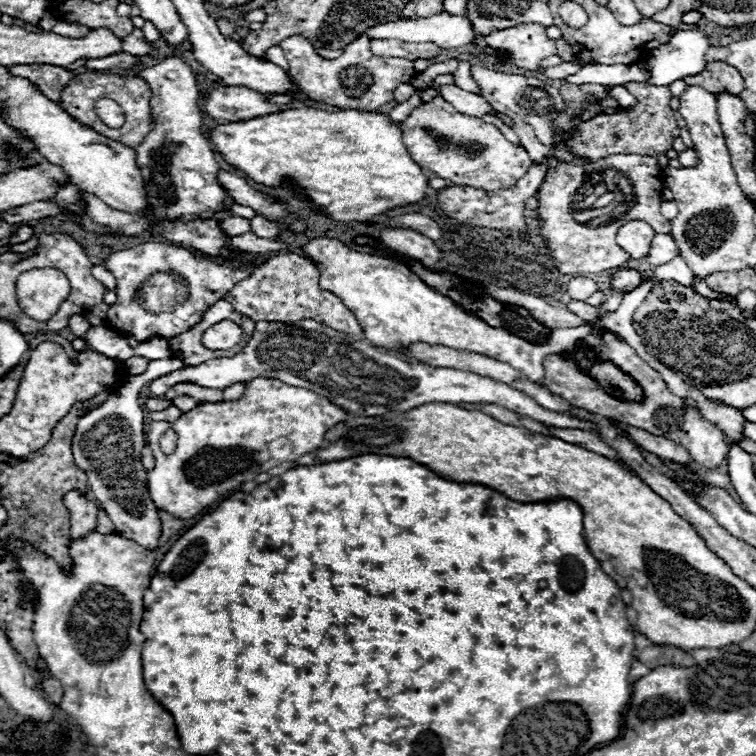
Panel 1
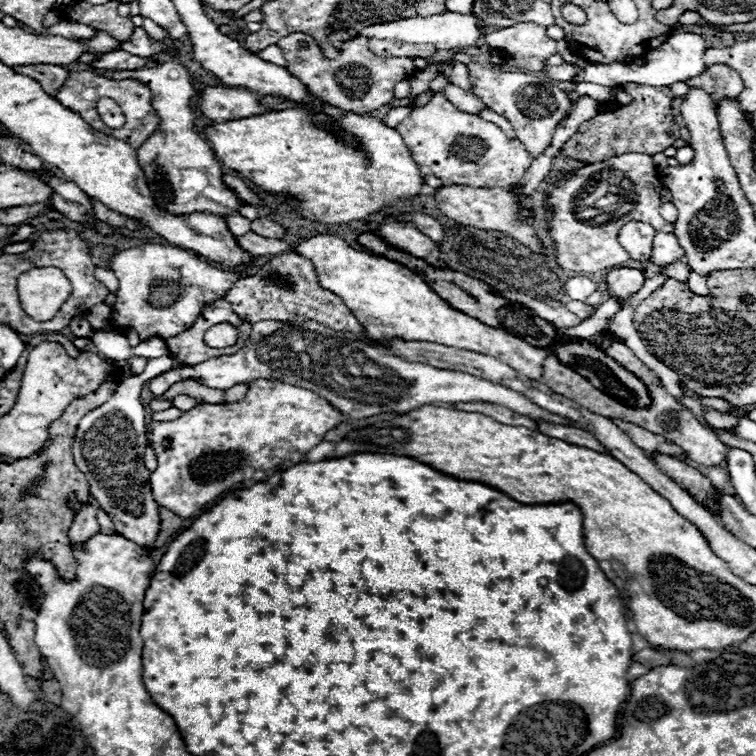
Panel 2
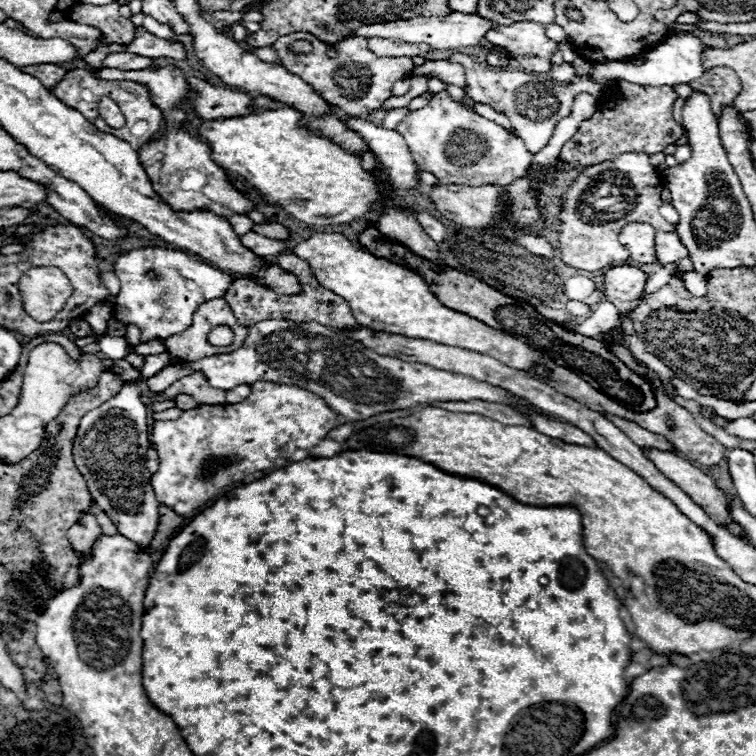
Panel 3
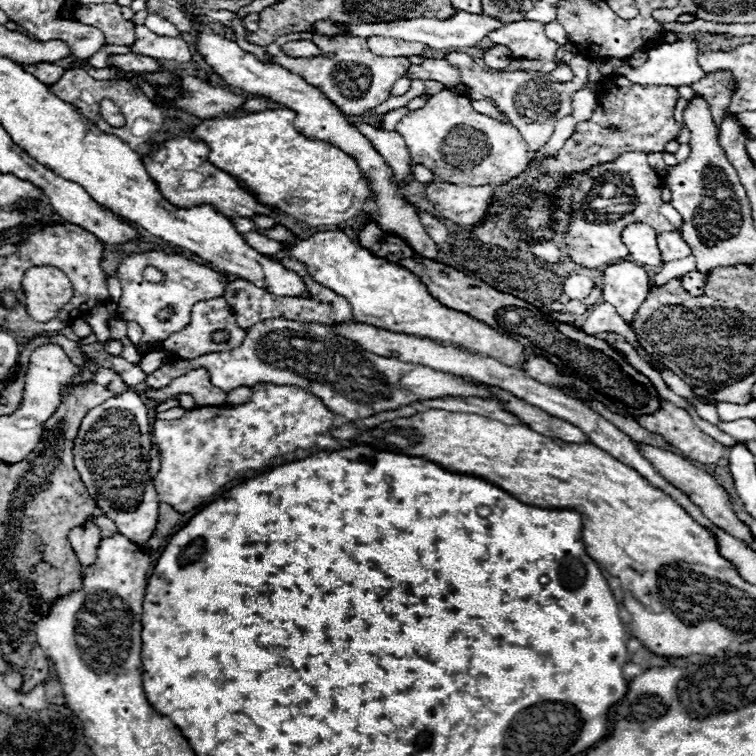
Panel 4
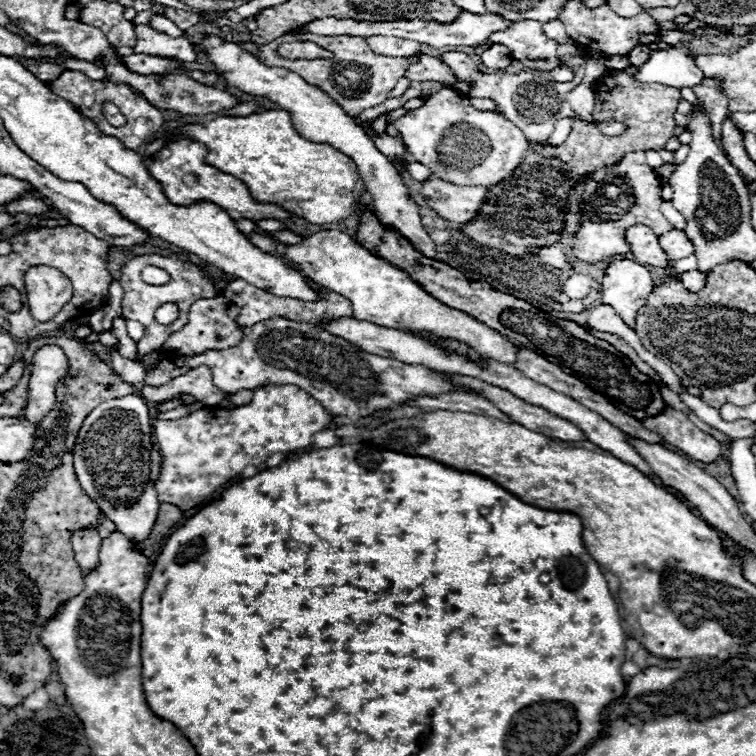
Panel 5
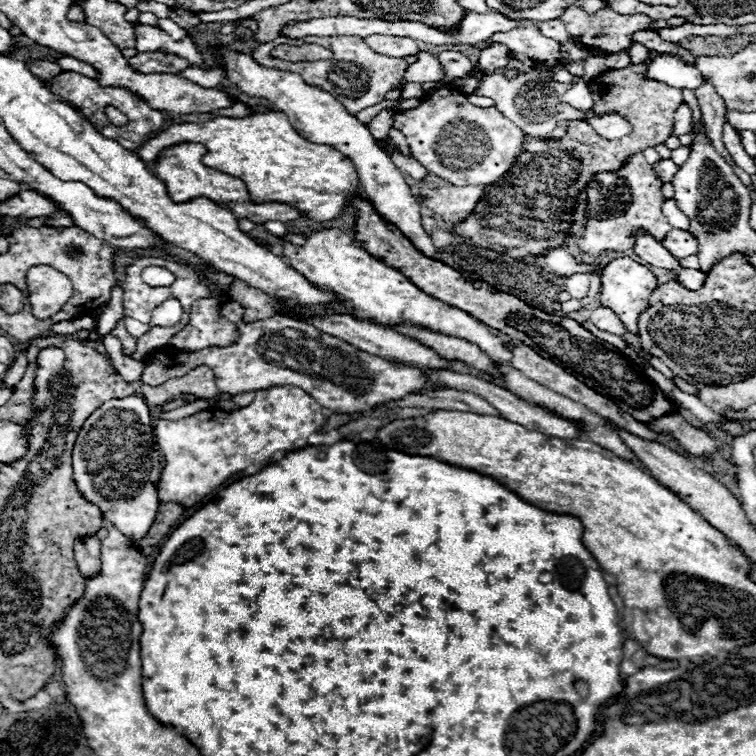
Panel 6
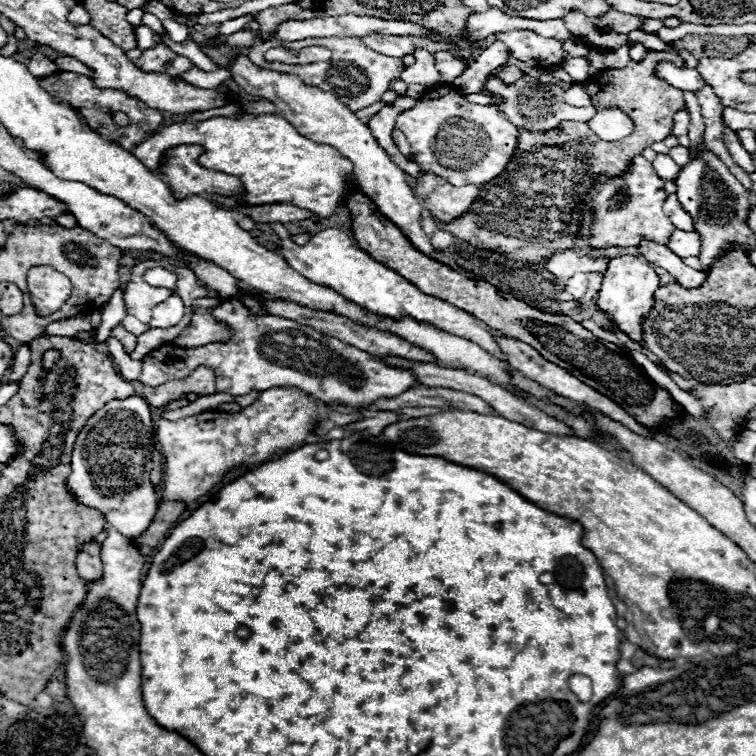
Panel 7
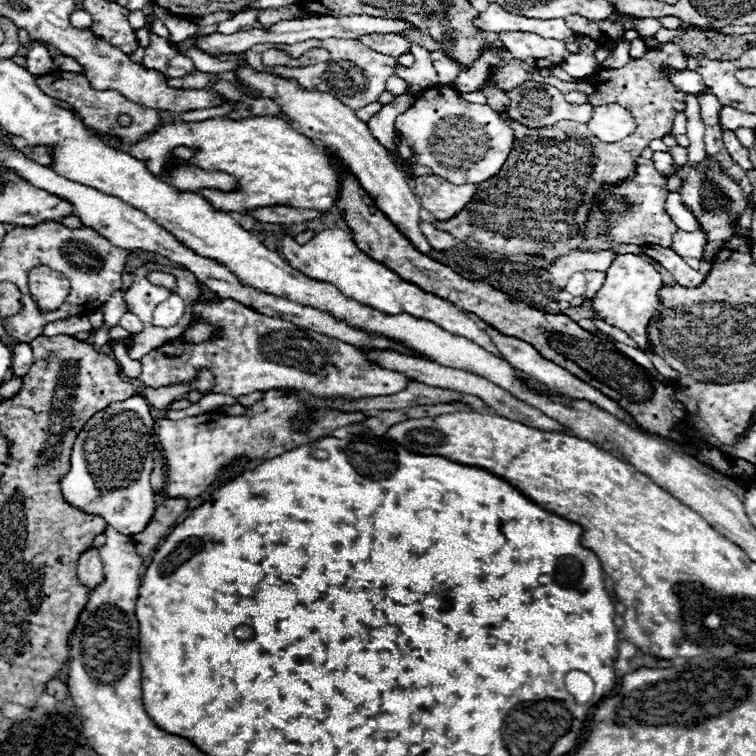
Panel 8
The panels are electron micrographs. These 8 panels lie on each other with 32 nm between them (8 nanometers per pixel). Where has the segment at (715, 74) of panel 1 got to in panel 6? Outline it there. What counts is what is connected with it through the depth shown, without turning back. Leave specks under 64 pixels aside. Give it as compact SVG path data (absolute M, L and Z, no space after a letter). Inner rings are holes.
M704 82L704 86L696 88L694 92L696 92L696 98L702 108L702 118L704 118L706 130L708 130L710 144L724 156L724 160L728 160L728 164L732 164L732 158L728 156L728 152L722 144L722 126L724 126L724 112L726 112L724 100L716 94L716 90L712 88L710 82Z

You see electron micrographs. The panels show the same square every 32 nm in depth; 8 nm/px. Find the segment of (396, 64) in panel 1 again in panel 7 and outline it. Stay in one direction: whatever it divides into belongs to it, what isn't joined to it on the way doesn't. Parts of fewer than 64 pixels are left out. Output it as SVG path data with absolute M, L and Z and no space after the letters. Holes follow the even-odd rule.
M308 38L304 42L294 42L290 46L290 50L300 52L308 46L324 46L332 52L332 58L328 62L316 62L316 64L304 64L304 66L290 66L290 64L268 64L264 62L264 52L270 48L280 46L282 42L262 42L256 44L254 48L248 50L248 58L258 66L258 68L268 68L268 70L276 70L276 72L284 72L284 74L296 74L302 78L304 84L308 86L316 86L322 92L332 92L332 96L340 98L352 112L380 102L380 96L388 90L388 82L392 78L400 76L400 70L404 68L404 64L400 60L392 60L390 56L380 56L378 52L372 52L360 38Z

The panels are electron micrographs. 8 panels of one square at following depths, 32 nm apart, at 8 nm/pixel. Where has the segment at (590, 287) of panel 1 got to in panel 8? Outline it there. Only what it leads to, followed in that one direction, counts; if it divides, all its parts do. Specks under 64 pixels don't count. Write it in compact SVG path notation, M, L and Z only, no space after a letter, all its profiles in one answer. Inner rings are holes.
M582 272L572 274L572 278L566 284L566 292L570 292L572 296L582 296L584 290L586 290L586 278L584 278L584 274Z

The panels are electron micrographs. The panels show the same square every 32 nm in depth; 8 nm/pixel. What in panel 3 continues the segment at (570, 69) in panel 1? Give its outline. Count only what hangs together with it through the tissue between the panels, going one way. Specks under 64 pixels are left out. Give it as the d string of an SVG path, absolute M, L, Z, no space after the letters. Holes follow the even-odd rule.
M563 63L553 66L548 75L552 80L557 82L571 82L575 76L575 70L570 64Z

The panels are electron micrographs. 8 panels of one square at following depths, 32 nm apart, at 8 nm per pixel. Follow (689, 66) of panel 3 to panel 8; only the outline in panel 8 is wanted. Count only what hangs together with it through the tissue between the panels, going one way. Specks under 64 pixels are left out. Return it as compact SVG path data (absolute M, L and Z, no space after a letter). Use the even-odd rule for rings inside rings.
M684 70L684 72L676 72L670 74L670 80L674 86L678 86L684 94L694 94L698 96L700 92L706 92L706 84L702 80L702 76L698 72L692 70Z

